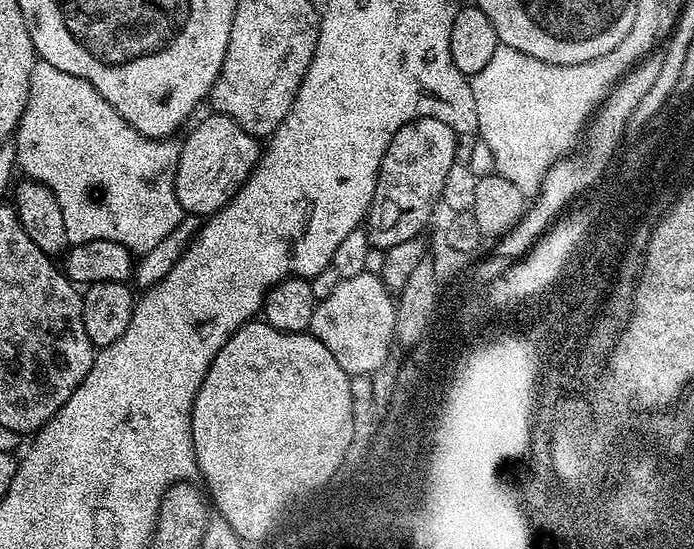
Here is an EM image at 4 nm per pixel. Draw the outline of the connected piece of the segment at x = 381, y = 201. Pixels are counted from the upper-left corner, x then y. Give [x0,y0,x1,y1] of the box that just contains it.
[366,118,458,250]

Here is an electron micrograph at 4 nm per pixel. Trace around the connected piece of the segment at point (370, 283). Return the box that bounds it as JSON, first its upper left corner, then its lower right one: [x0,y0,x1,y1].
[310,270,396,377]

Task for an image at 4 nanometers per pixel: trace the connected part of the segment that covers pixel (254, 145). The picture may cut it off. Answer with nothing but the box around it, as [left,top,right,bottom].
[174,114,262,218]

